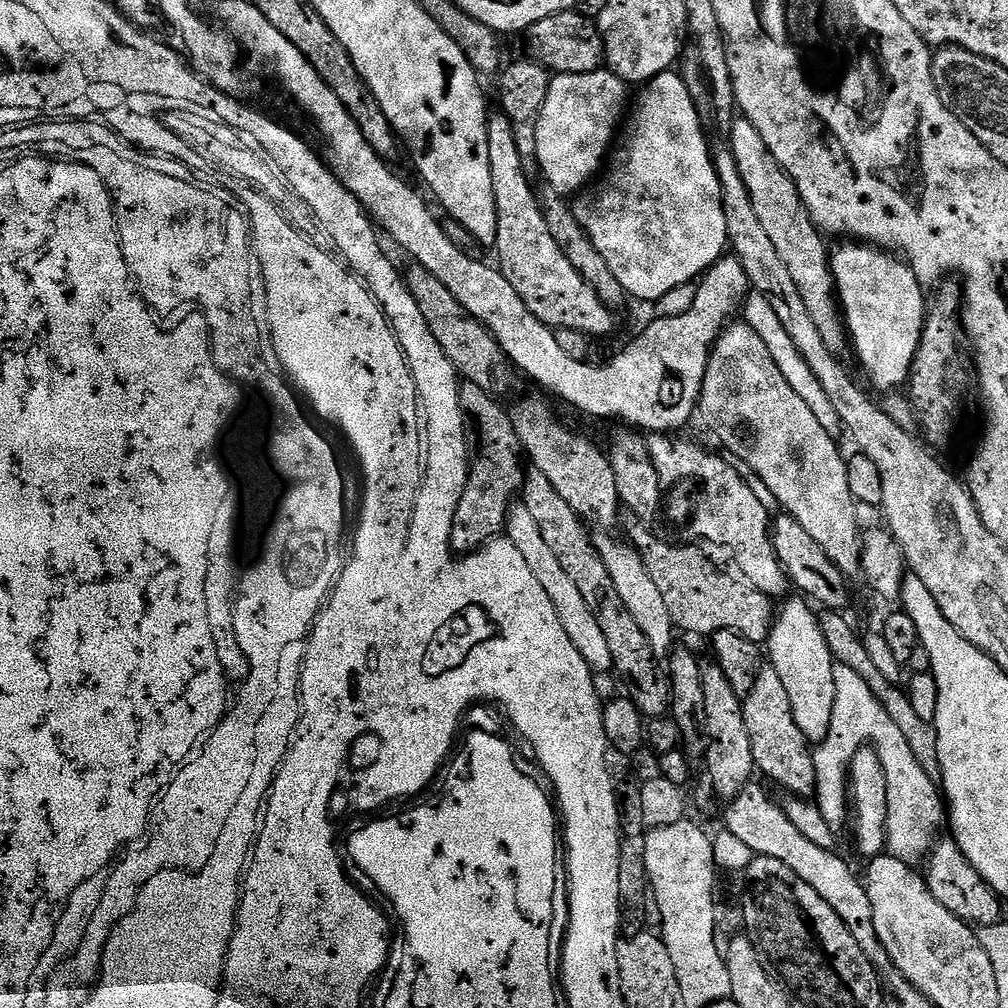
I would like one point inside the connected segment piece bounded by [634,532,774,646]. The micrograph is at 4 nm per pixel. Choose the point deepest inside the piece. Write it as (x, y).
(701, 600)

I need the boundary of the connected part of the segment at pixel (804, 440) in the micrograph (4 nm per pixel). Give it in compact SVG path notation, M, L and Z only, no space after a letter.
M736 323L722 332L720 339L712 345L700 391L699 419L704 419L705 426L716 435L717 442L725 448L723 451L733 452L737 456L735 459L768 487L769 494L788 511L785 513L796 520L802 530L814 538L814 542L818 542L824 557L845 577L851 578L860 572L862 540L856 537L858 512L856 516L857 505L848 485L845 457L840 457L840 448L832 441L835 440L833 433L827 432L818 418L814 418L814 410L810 410L810 406L794 394L786 379L780 380L781 372L775 361L769 356L767 348L761 348L764 342L756 340L756 336L748 332L749 324Z

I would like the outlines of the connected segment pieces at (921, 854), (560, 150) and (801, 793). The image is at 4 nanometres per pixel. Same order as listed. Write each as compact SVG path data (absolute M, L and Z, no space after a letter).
M909 745L902 746L902 750L888 750L886 762L888 765L884 768L884 774L888 803L887 851L899 858L903 864L923 865L938 843L940 827L943 824L945 827L945 801L937 785L936 788L932 785L933 777L920 765Z
M597 70L577 76L557 75L549 83L546 106L542 106L542 114L538 118L536 163L539 175L541 177L544 175L545 182L556 191L553 193L557 197L569 198L568 196L574 195L575 192L582 191L595 178L596 171L599 168L601 171L605 167L606 157L613 147L614 137L617 135L622 124L622 117L625 115L624 91L626 91L624 81L610 70Z
M770 666L761 667L756 675L754 690L743 697L742 703L746 734L750 734L750 750L756 763L755 771L773 780L778 787L792 792L788 794L793 797L811 797L815 790L813 749L794 722L790 698L786 695L786 686L782 686L782 678L778 678L778 670Z

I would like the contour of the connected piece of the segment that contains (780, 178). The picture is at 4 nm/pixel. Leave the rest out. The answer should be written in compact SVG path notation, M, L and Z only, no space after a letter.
M743 118L737 119L730 129L730 135L730 160L735 164L750 194L750 202L754 206L754 214L758 216L762 231L770 238L778 258L782 258L783 265L790 272L790 278L794 278L794 286L798 286L802 302L814 326L818 326L818 334L822 334L822 342L826 342L833 354L840 354L844 344L846 348L846 332L842 327L841 313L838 311L830 265L830 248L824 245L825 237L813 224L794 182L781 170L780 163L770 154L766 142L762 142L762 134L754 130L752 123Z

